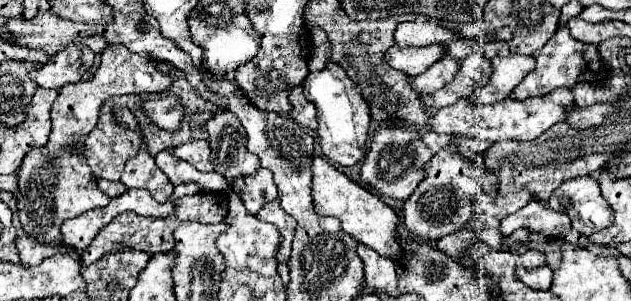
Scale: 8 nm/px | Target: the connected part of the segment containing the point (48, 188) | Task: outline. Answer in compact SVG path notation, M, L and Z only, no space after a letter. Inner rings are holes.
M109 45L101 55L101 65L91 81L79 81L67 85L59 91L51 107L51 121L53 129L49 133L49 141L41 149L31 149L23 165L19 167L19 219L23 231L33 237L41 239L43 243L63 243L61 239L61 223L69 217L77 217L89 209L109 205L109 197L99 191L97 177L93 175L91 167L85 163L83 155L79 155L73 147L83 145L87 135L95 129L99 119L99 105L113 97L113 95L143 95L165 91L171 85L171 77L157 71L147 57L129 53L125 45ZM61 219L61 221L59 221ZM59 223L59 225L57 225Z

